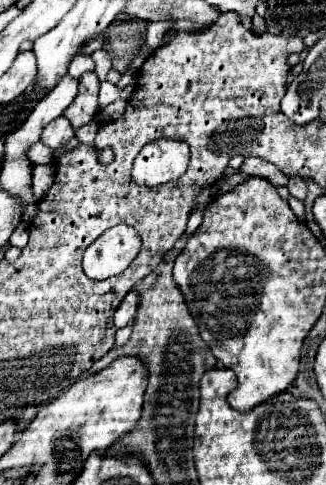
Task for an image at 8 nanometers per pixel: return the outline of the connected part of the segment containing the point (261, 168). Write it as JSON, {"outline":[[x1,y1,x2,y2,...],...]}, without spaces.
{"outline":[[255,156,245,158,245,162,243,162,243,166,241,166,241,172,251,174,251,176,267,178,273,186,283,186,283,184,287,184,287,178,281,174,281,170,277,170,271,162,267,162,267,160,263,160,263,158,255,158]]}

